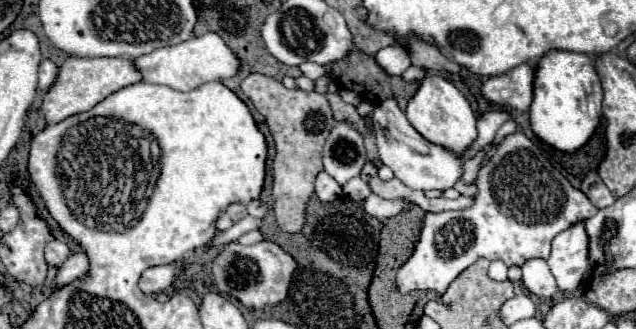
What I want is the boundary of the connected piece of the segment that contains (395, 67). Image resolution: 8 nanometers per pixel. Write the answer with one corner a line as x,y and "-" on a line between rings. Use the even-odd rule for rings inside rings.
382,48
376,52
376,62
388,72
388,74
396,74
400,76
408,66
410,66
410,56
408,54
392,54
392,48

